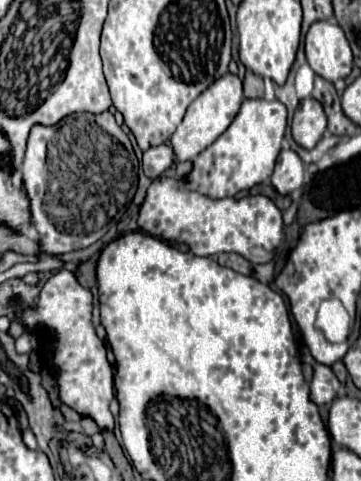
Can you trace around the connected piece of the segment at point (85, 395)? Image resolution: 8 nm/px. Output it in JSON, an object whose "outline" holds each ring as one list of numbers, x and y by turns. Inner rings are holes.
{"outline":[[60,269,44,283,34,307,26,309,20,315,28,329,42,325,56,333,52,363,60,369,60,399,80,415,90,415,98,423,98,427,112,429,114,417,108,405,114,399,114,373,106,359,106,345,98,339,92,325,92,293,78,283,74,273]]}

